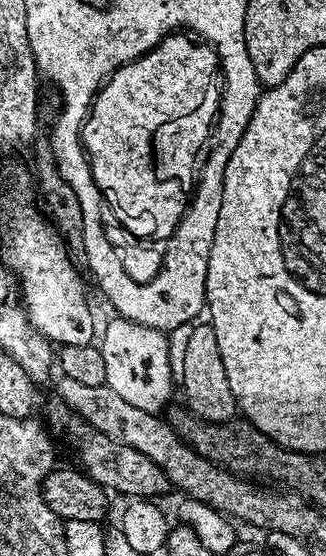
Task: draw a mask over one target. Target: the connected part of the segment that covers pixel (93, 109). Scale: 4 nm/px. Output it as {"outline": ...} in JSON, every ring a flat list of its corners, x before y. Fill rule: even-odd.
{"outline":[[175,32,166,35,160,44,156,44,145,54,144,57,137,58,136,61,121,66,114,70,109,78,105,79,98,87,93,101,88,107,85,115,85,122,82,126,82,146,89,158,91,174,94,177,95,191,114,209,114,214,118,217,118,222,134,238,155,238,158,244,165,243,174,235,174,230,178,227,178,222,186,214,186,208,190,204,191,197,196,185,196,163,207,145,212,134,212,127,215,125,218,111,220,109,220,59,214,47,209,42,203,42,197,37,186,32]]}

